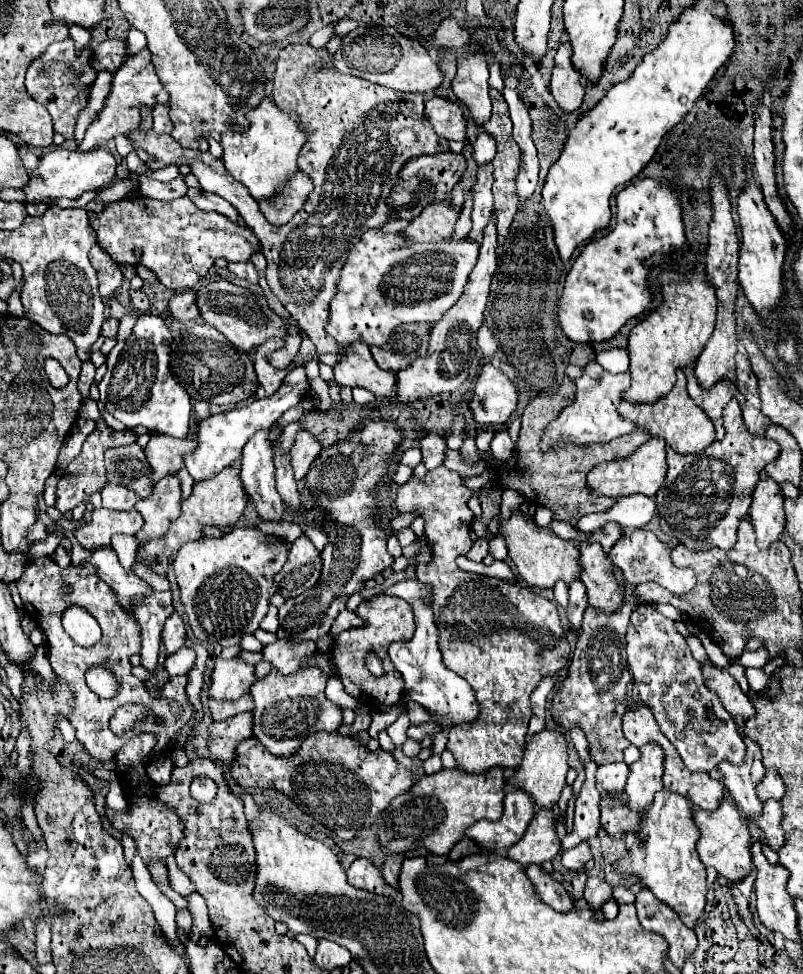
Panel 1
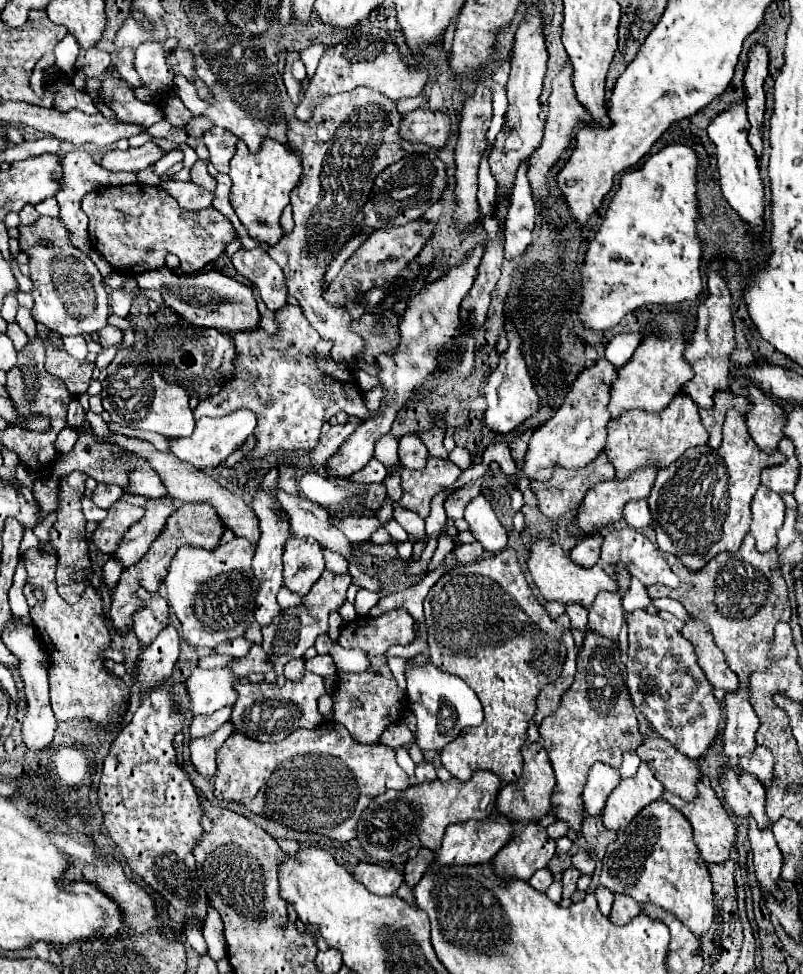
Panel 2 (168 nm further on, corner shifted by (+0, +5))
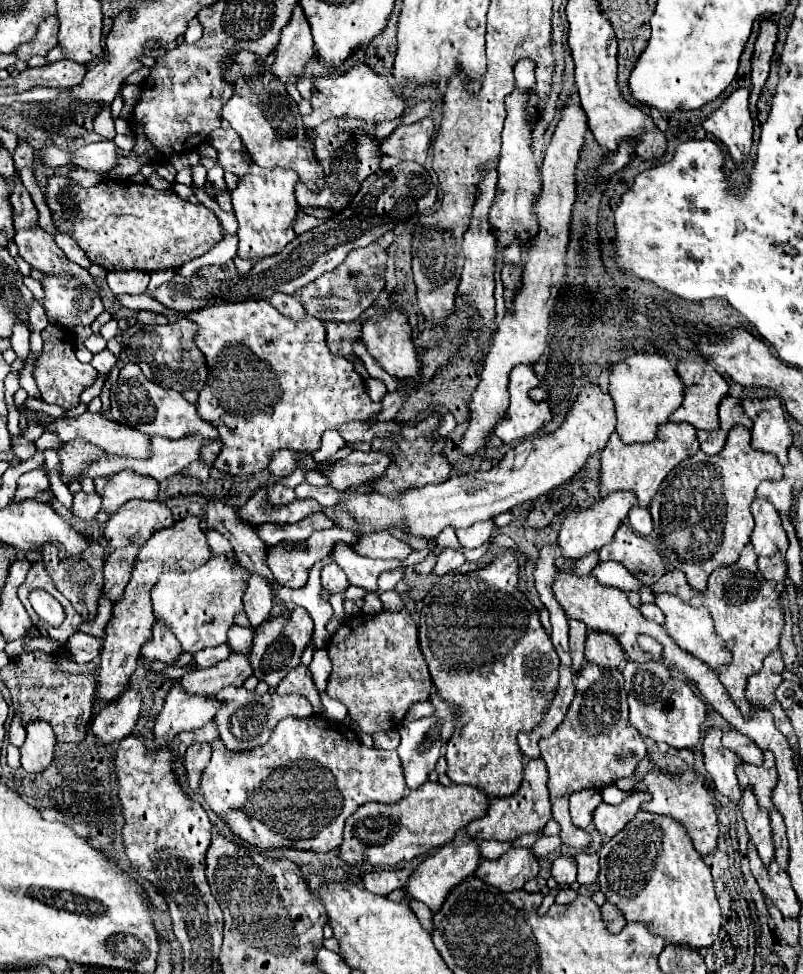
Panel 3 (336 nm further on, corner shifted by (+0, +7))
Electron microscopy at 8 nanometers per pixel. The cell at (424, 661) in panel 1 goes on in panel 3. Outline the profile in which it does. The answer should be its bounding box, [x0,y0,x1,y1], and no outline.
[398,690,458,788]

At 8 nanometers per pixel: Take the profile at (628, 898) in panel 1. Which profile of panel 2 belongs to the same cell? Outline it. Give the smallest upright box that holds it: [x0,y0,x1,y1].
[608,894,640,926]

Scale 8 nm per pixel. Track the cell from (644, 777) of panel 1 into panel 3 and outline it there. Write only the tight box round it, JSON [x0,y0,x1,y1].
[594,792,650,838]

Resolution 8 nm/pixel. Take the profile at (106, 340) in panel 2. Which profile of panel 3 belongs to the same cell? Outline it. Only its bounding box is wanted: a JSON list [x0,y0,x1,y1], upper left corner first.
[92,348,116,376]

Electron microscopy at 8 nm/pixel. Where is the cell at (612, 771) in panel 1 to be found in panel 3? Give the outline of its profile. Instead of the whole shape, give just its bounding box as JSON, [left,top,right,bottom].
[570,788,602,828]

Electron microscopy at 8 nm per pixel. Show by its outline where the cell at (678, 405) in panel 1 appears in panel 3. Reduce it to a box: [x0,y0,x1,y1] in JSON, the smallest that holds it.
[600,422,700,506]

